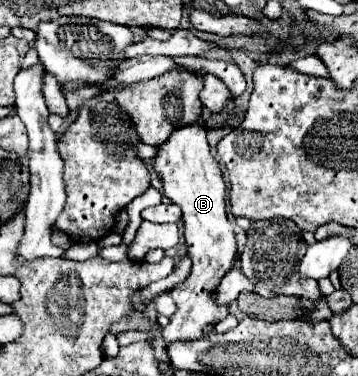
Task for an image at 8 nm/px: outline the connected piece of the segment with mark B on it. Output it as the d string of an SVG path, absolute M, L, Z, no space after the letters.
M194 123L176 129L170 139L158 147L158 155L154 157L152 167L162 177L164 195L182 209L184 239L188 257L192 259L188 279L170 291L178 311L170 317L170 323L162 327L162 337L168 347L172 341L200 339L208 325L216 325L228 317L228 305L220 305L216 301L216 287L234 267L238 241L234 227L226 217L226 185L220 173L220 165L210 155L206 129L202 125Z

